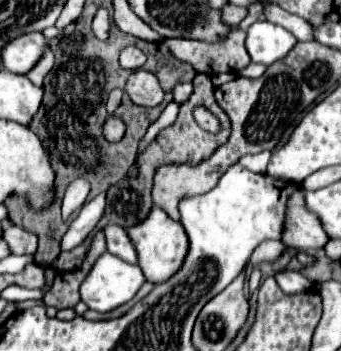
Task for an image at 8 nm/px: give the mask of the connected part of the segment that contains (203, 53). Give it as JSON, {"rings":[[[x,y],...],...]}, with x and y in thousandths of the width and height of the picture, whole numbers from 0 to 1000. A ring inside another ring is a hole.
{"rings":[[[689,77],[660,117],[613,128],[613,117],[554,117],[554,111],[484,111],[496,145],[566,185],[578,208],[630,214],[630,208],[689,208],[733,179],[718,145],[718,88]]]}

